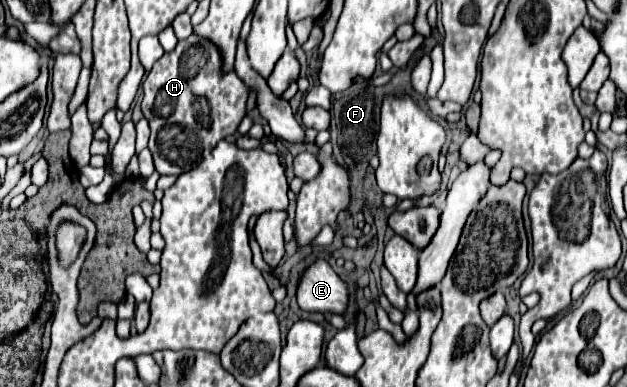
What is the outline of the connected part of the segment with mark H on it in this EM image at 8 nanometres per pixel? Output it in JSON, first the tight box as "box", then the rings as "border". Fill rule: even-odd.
{"box":[143,33,249,175],"border":[[[191,33],[187,39],[181,39],[171,53],[165,53],[149,71],[143,81],[143,115],[149,121],[151,137],[149,137],[149,151],[155,161],[155,171],[161,175],[181,175],[191,171],[201,163],[201,157],[209,153],[221,139],[231,137],[237,133],[241,119],[247,115],[247,99],[249,87],[235,71],[223,69],[223,55],[221,49],[201,37]]]}

